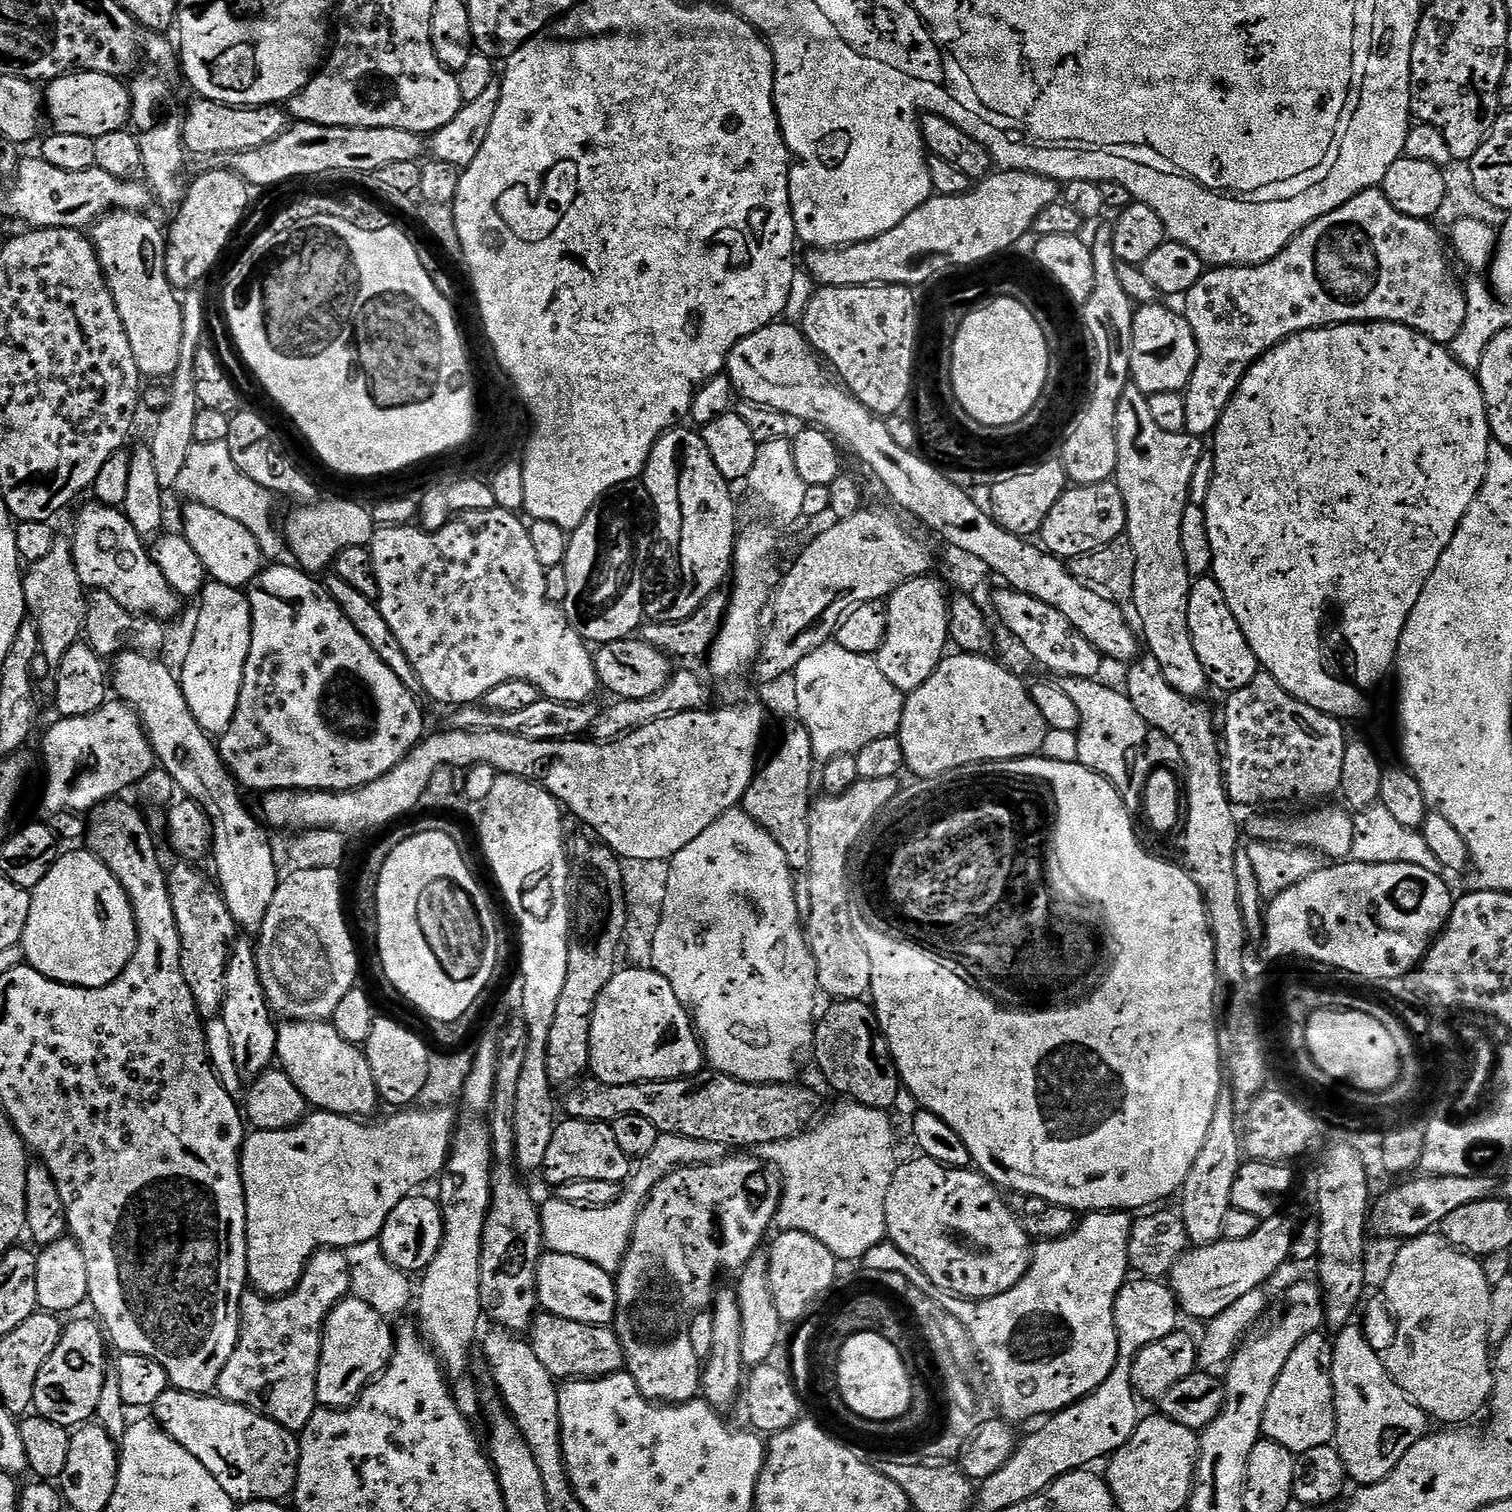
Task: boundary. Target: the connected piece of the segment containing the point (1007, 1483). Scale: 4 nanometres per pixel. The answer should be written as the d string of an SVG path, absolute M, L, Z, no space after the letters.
M1152 1278L1125 1281L1114 1304L1114 1324L1119 1348L1114 1371L1095 1392L1045 1419L1041 1423L1044 1425L1033 1436L1028 1436L1025 1440L1023 1437L1006 1466L1002 1466L1002 1470L998 1470L998 1474L994 1474L991 1481L981 1487L984 1488L981 1492L979 1489L979 1499L981 1496L984 1500L1004 1500L1003 1502L1029 1500L1046 1491L1067 1472L1087 1469L1099 1456L1108 1458L1120 1449L1132 1437L1142 1419L1141 1405L1136 1391L1132 1389L1134 1358L1143 1346L1177 1331L1178 1318L1180 1319L1179 1304L1167 1283Z

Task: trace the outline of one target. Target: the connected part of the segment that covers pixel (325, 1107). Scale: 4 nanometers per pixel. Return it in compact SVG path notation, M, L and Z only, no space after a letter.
M290 1020L276 1029L276 1060L282 1071L298 1086L313 1109L339 1116L368 1118L381 1103L367 1055L357 1045L346 1042L330 1022Z

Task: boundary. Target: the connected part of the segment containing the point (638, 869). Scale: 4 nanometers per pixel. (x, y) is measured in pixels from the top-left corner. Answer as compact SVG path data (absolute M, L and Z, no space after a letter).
M634 858L623 859L620 864L624 901L627 902L627 926L622 945L626 962L631 968L648 969L652 967L654 936L661 922L662 906L665 905L670 862L662 859Z

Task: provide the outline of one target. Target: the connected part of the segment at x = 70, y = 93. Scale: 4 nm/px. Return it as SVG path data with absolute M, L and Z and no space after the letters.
M68 72L57 80L47 81L42 95L52 132L86 134L86 138L95 141L102 134L125 131L132 118L132 93L129 85L118 76Z

